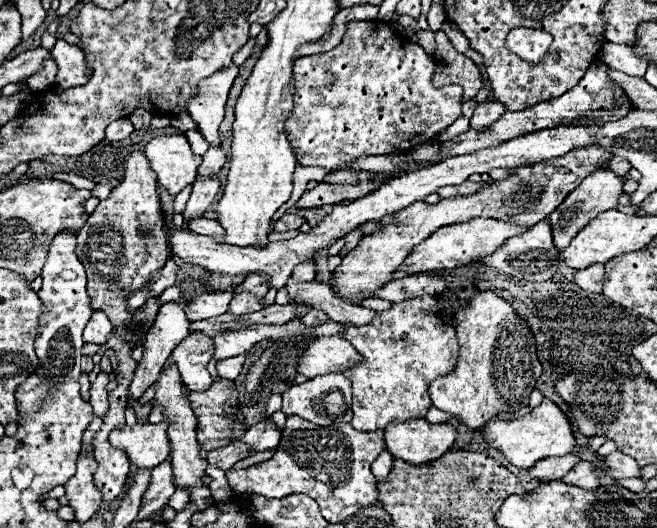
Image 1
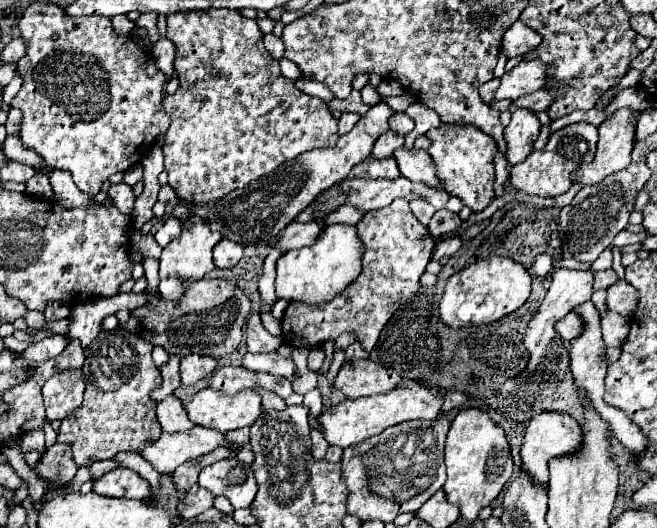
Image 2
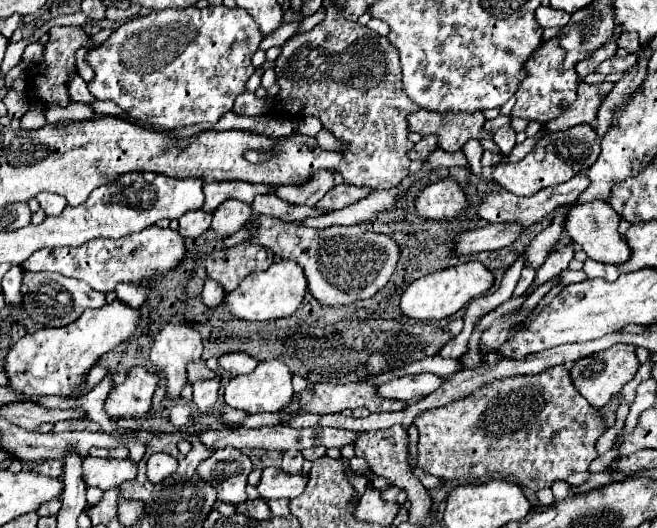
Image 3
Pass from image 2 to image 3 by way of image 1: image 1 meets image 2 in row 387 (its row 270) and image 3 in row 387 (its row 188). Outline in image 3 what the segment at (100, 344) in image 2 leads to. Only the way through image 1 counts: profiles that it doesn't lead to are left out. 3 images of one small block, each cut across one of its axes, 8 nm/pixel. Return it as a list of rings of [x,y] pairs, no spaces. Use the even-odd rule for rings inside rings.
[[[132,366],[126,374],[126,380],[112,386],[108,398],[104,400],[104,410],[110,416],[136,418],[144,416],[150,410],[152,394],[158,386],[158,372],[144,366]]]

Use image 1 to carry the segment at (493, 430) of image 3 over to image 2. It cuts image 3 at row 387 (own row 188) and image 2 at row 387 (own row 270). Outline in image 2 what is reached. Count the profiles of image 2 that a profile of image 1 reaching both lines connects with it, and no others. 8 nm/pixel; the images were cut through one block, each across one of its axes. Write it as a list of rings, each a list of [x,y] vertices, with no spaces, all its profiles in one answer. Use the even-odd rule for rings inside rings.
[[[372,360],[344,362],[338,376],[334,378],[334,388],[342,390],[346,398],[386,394],[402,382],[400,374],[392,368],[384,368]]]

